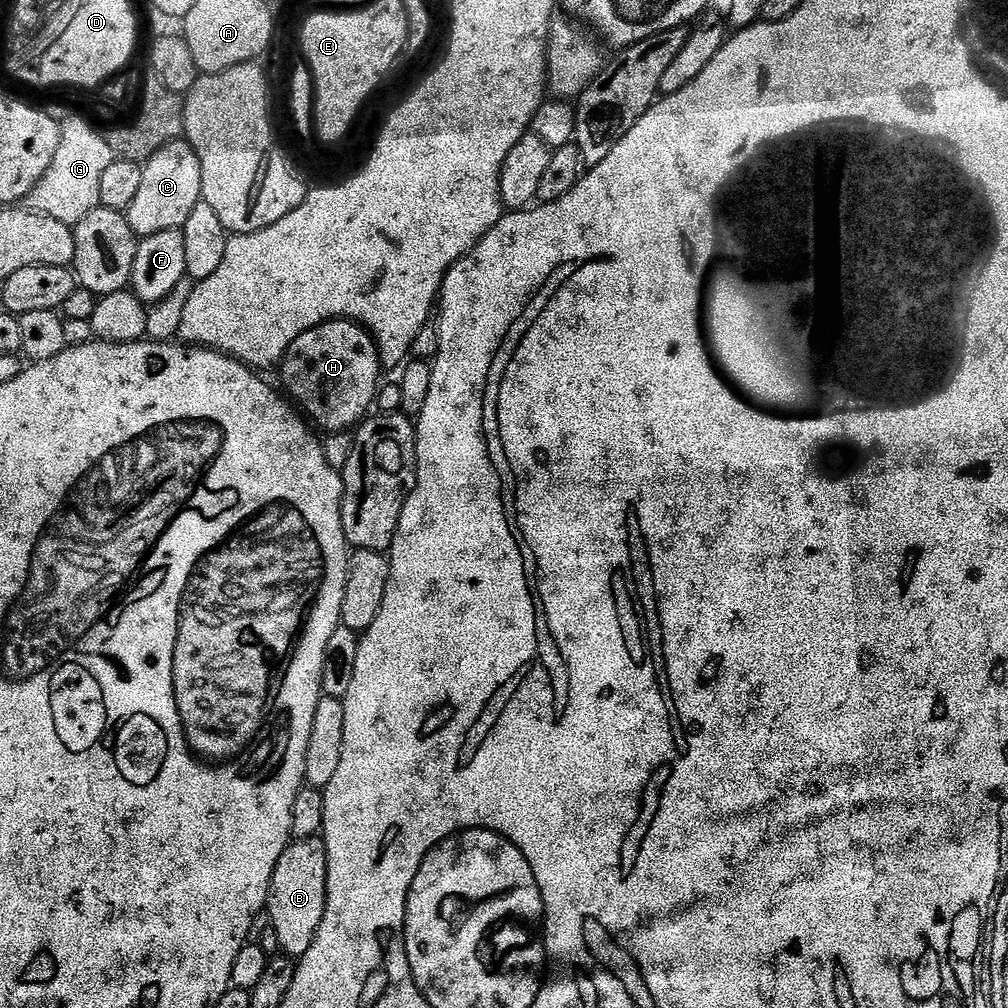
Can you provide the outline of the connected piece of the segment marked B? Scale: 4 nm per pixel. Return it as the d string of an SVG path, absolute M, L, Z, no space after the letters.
M312 840L289 843L282 858L278 858L278 866L274 866L266 905L266 917L272 923L276 944L284 951L281 953L285 957L299 958L306 954L306 950L310 950L310 942L314 942L327 905L328 859L323 843Z

